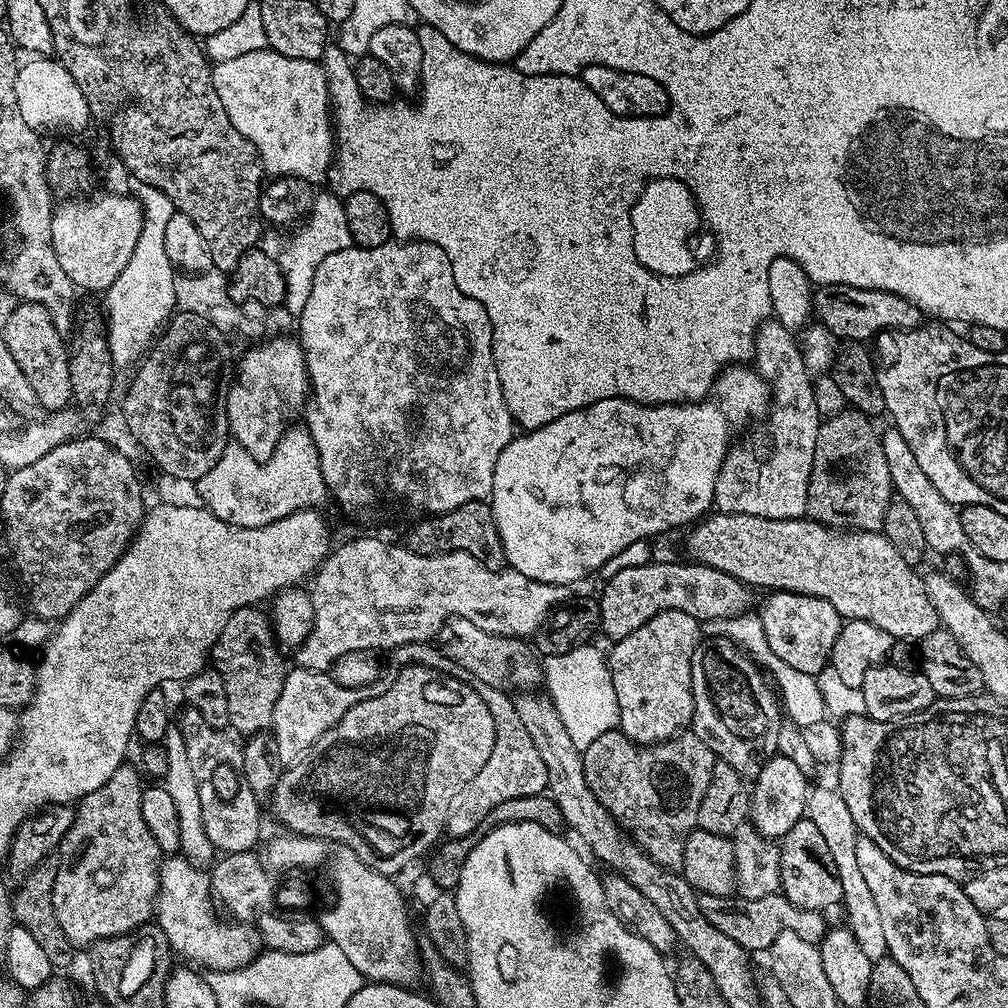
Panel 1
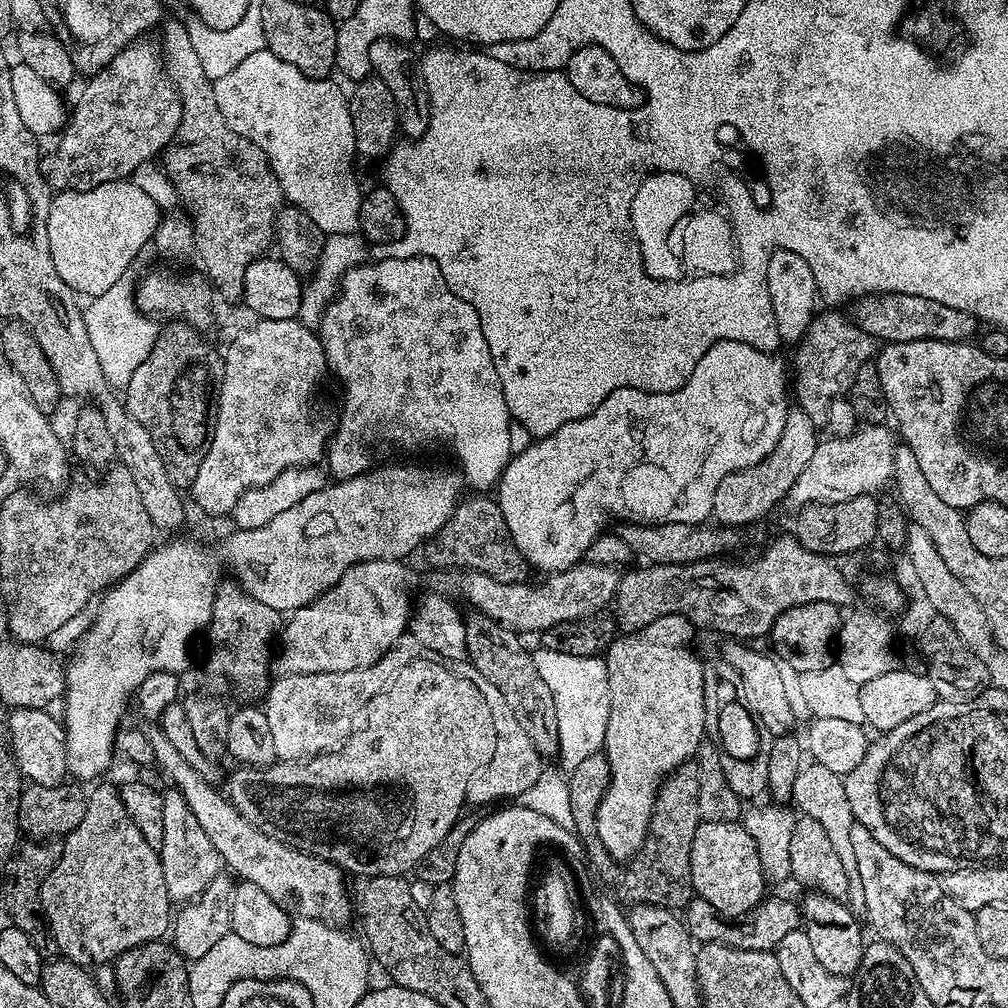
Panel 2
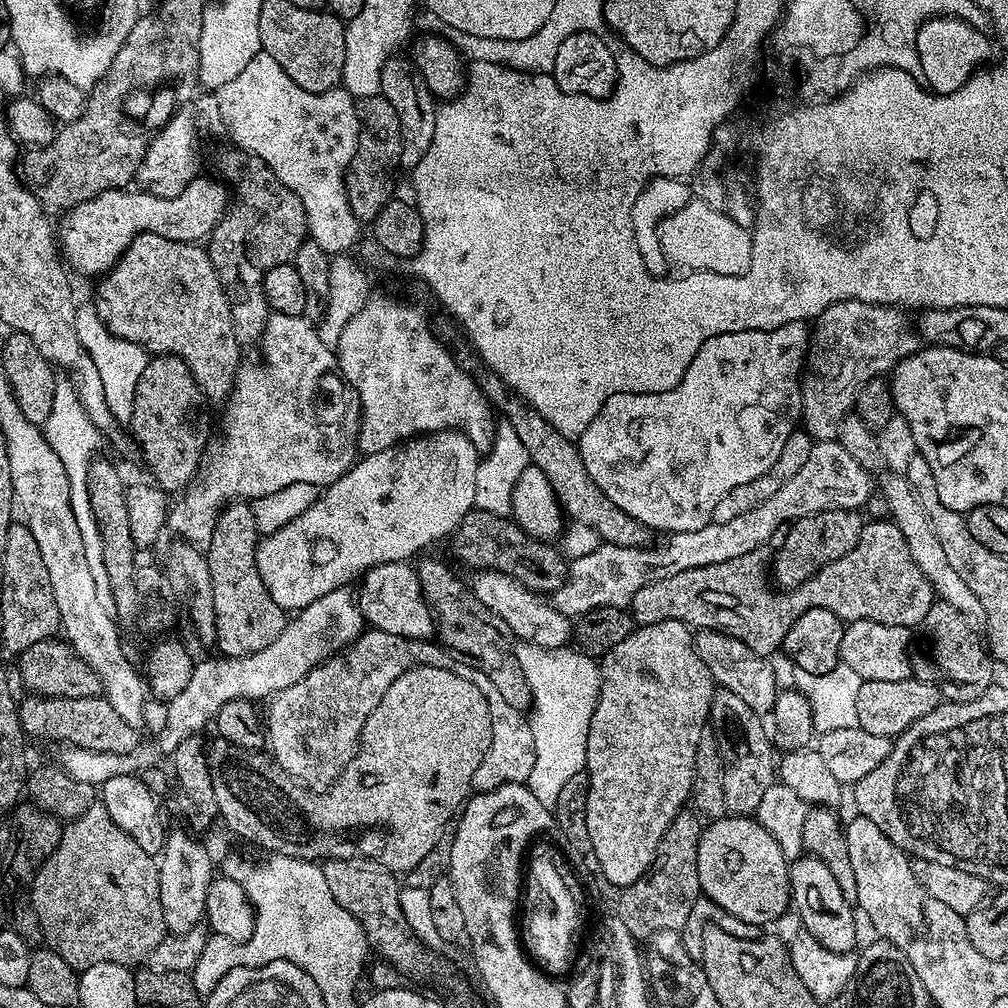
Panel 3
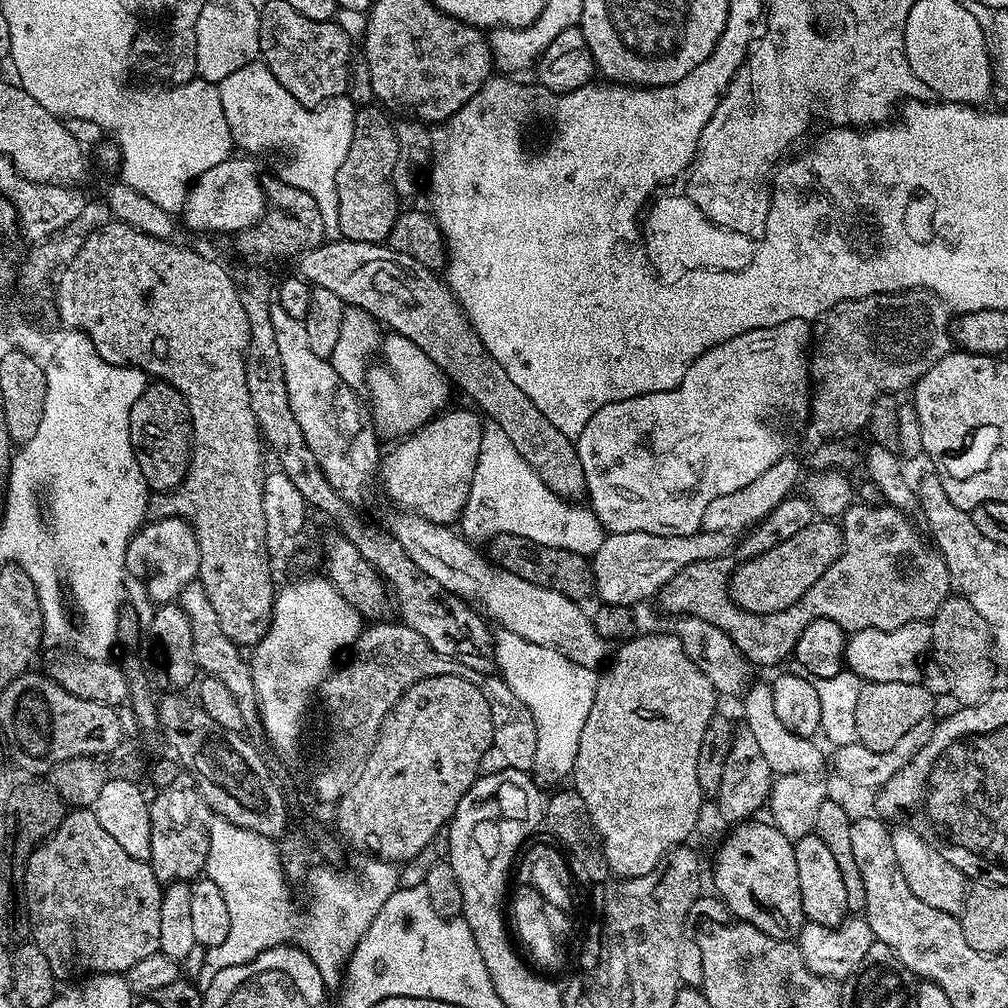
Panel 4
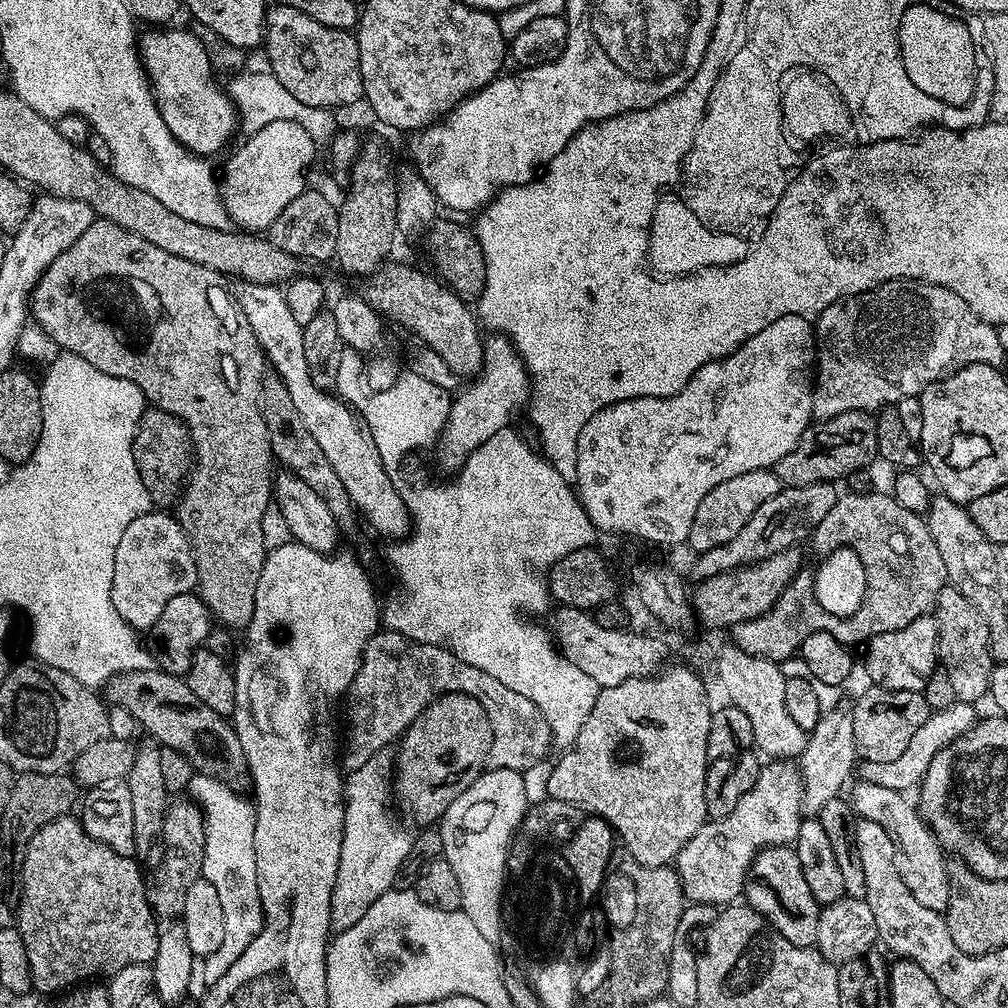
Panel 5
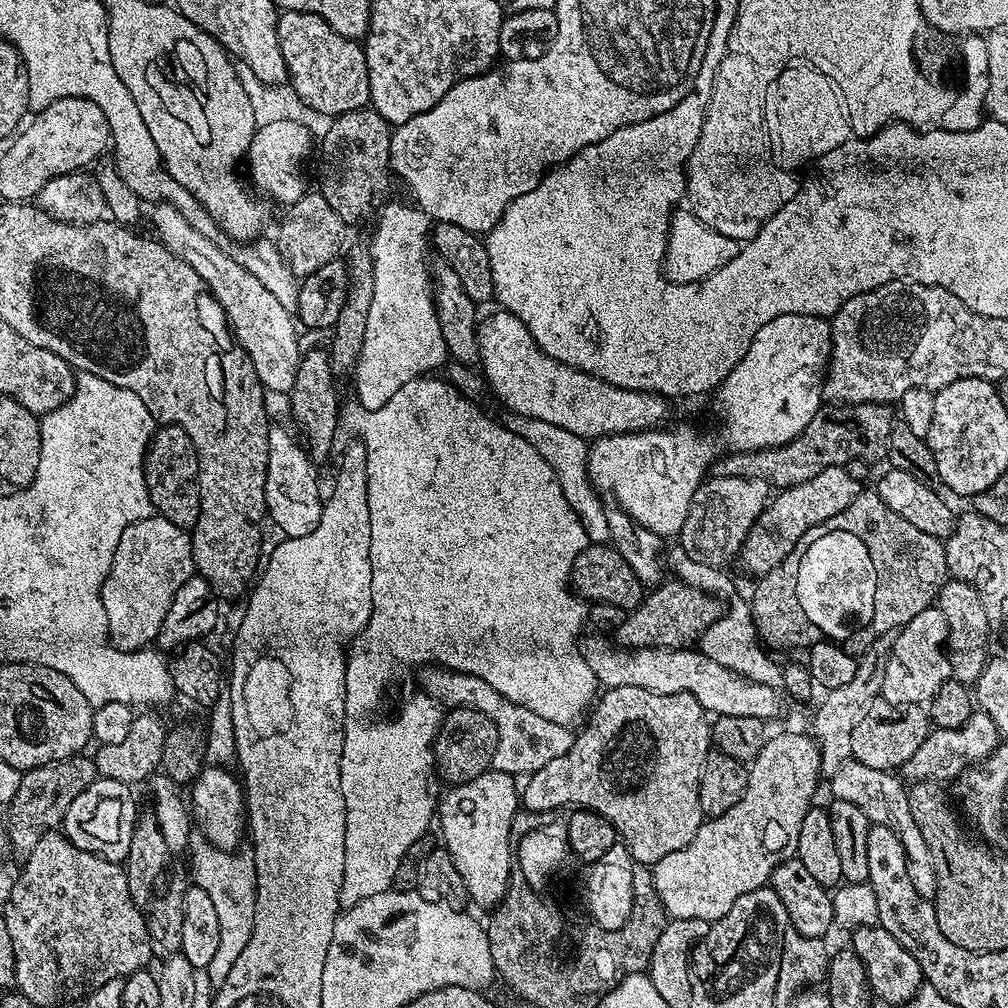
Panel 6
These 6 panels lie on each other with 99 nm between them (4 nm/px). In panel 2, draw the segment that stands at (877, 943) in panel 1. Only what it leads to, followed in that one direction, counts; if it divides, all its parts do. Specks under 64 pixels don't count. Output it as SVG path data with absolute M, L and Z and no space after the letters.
M808 762L800 769L800 773L794 778L794 790L792 791L791 803L803 815L814 818L826 829L826 834L842 861L842 866L846 869L846 878L848 879L848 899L846 901L853 912L860 914L864 912L866 906L866 894L862 894L862 878L858 878L858 862L854 858L854 849L850 842L850 830L853 826L852 811L850 802L846 798L844 781L834 770L826 770L826 766L815 762Z

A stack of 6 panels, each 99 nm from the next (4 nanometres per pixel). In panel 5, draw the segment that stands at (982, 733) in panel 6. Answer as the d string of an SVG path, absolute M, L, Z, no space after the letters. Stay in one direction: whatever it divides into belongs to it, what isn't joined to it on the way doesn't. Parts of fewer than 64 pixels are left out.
M957 702L948 708L933 711L926 718L926 722L922 722L922 726L918 726L914 738L910 738L910 746L906 746L905 752L900 757L894 758L894 762L863 761L858 768L859 779L869 780L878 786L886 786L890 790L898 790L903 793L907 793L908 788L915 789L924 779L930 762L934 762L934 756L943 750L947 744L953 744L958 737L964 736L971 730L978 719L976 710L978 710L976 704Z

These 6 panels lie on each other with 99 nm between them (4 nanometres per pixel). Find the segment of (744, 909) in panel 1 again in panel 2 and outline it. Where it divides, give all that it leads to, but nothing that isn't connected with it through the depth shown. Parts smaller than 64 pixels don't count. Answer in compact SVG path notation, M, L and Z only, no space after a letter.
M776 896L761 900L754 910L750 910L745 916L735 918L721 918L710 902L694 898L688 907L683 909L682 919L688 926L688 933L693 941L700 944L725 944L738 950L758 950L759 952L770 952L779 946L786 934L797 931L802 924L802 912L788 900Z

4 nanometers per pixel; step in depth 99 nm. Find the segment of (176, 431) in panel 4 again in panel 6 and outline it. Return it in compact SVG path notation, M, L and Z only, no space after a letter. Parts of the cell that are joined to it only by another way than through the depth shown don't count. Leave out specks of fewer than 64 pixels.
M177 424L157 427L144 453L144 477L155 515L185 530L196 527L200 513L200 463L194 442Z

